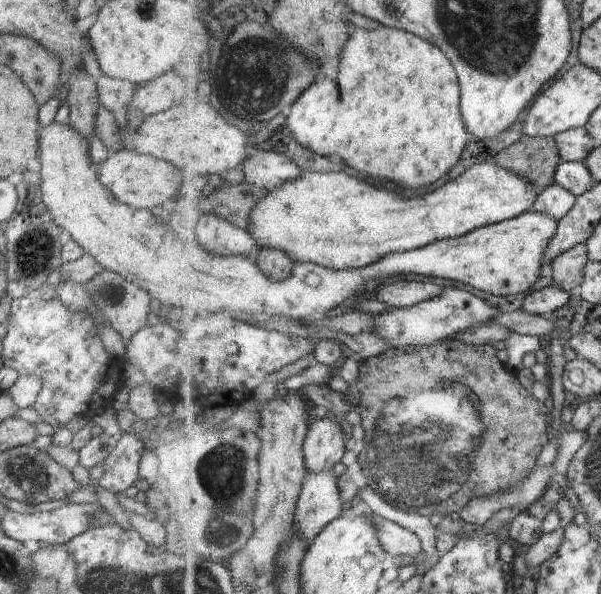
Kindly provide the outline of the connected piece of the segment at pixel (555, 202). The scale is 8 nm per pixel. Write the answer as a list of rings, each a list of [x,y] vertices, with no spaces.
[[[557,182],[549,189],[540,191],[540,196],[530,211],[549,214],[561,221],[572,212],[577,202],[578,196]]]

